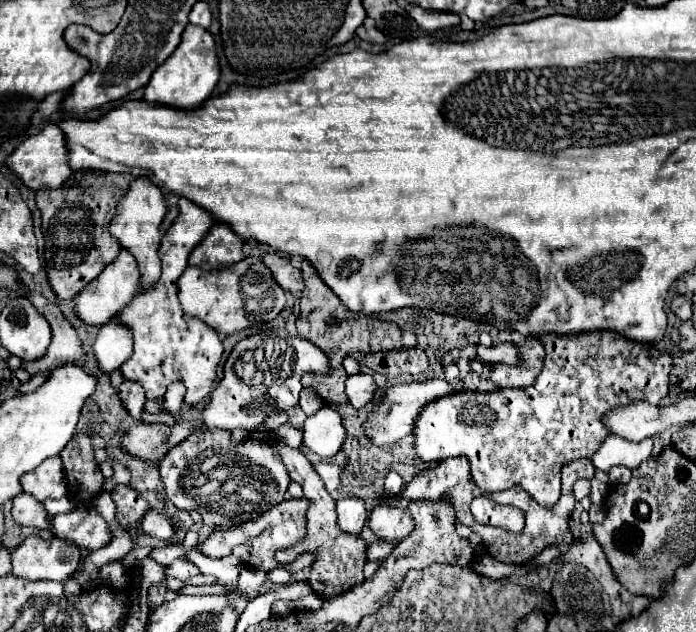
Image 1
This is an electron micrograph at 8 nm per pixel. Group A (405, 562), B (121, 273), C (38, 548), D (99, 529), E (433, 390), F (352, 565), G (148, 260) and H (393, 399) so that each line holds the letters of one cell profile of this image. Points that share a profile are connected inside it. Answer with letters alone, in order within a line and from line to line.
A
B
C
D
E H
F
G

